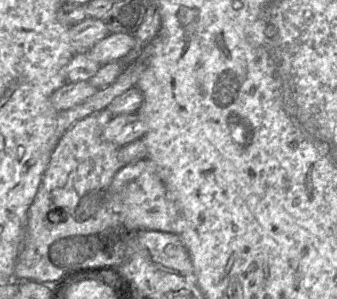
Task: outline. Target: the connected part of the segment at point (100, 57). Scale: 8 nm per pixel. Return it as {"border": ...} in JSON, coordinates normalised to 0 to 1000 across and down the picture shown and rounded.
{"border":[[[323,114],[261,171],[261,187],[303,224],[359,201],[386,174],[398,144],[401,130],[389,114]]]}

